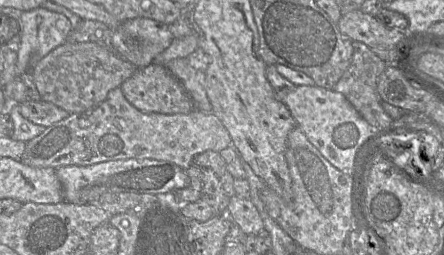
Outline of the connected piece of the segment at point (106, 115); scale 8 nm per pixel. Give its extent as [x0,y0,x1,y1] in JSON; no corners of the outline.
[19,87,232,170]

